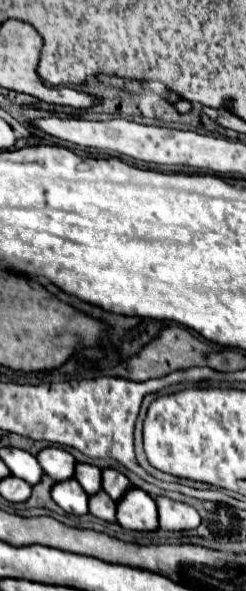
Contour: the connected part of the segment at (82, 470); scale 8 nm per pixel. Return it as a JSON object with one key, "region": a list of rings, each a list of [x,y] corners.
{"region":[[[77,463],[75,479],[87,491],[87,495],[95,495],[101,489],[101,469],[87,463]]]}

